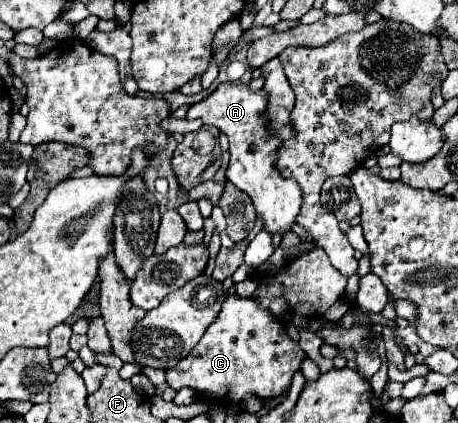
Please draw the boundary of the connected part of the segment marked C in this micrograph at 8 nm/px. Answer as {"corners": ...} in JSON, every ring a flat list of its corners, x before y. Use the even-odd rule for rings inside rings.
{"corners":[[231,294,223,302,217,320,191,350,189,358,167,370,167,384,173,390,189,386,215,402,243,400,247,392,253,392,263,400,271,400,287,392,291,378,303,360,305,352,289,338,285,326,275,320,269,310,261,308,253,298,239,298]]}

